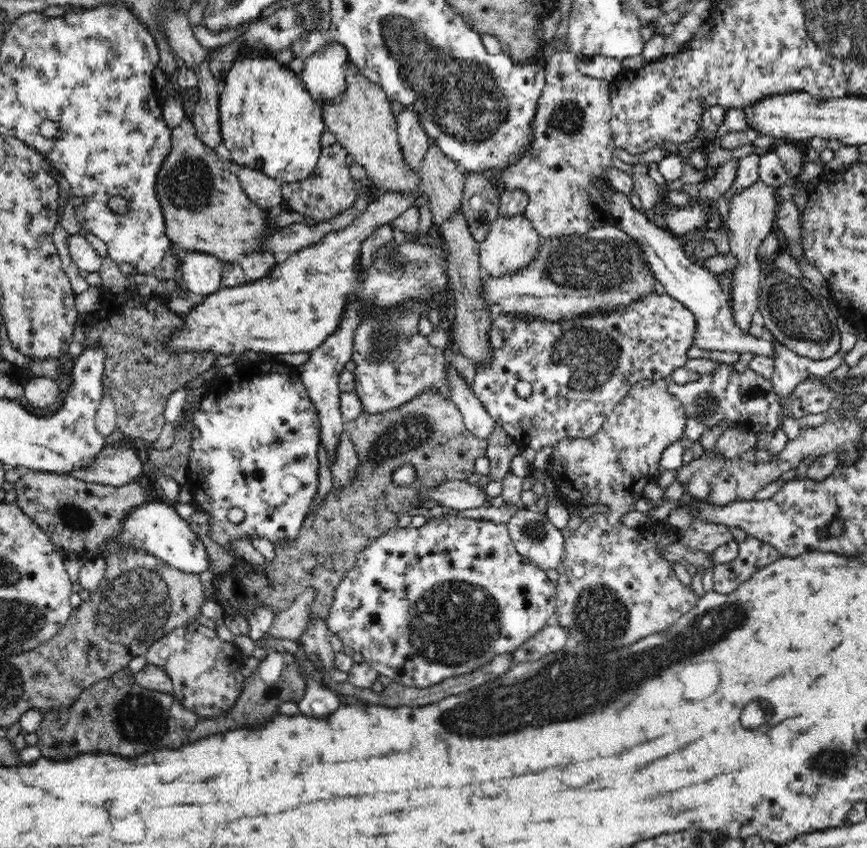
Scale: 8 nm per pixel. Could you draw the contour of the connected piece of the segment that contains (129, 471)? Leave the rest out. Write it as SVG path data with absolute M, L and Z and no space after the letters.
M106 446L106 454L102 454L102 466L88 468L88 470L76 470L71 475L86 483L122 487L132 483L135 478L143 474L144 462L142 467L140 458L132 450L120 450L120 448Z

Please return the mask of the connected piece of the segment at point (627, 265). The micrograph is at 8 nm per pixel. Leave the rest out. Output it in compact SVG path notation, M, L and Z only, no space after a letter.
M615 224L594 227L582 235L552 236L542 240L528 266L484 280L484 288L490 292L490 300L498 304L509 320L546 320L552 323L576 321L588 316L608 316L616 307L626 306L654 292L654 280L644 266L644 249L634 236L619 230Z

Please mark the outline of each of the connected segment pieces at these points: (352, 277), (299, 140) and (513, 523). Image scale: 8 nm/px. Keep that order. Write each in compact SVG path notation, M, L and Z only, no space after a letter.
M379 192L379 198L372 199L366 211L360 214L347 228L326 234L318 243L308 246L303 250L291 254L282 264L277 263L272 272L256 282L247 282L237 287L222 287L220 290L206 295L203 301L193 304L192 309L184 318L190 322L190 330L178 338L178 346L198 346L198 350L214 350L217 356L224 354L246 354L248 350L255 353L265 352L272 354L296 354L311 353L322 346L326 338L330 338L340 330L346 306L357 300L350 300L352 296L362 300L359 306L359 322L370 320L374 322L386 322L388 312L396 314L398 308L406 310L408 302L411 304L423 303L432 300L432 294L436 294L436 300L446 306L446 290L448 290L448 276L444 272L444 250L438 246L420 246L412 242L404 244L386 243L378 248L371 258L370 266L363 270L361 264L361 244L382 226L389 225L399 215L402 215L414 204L412 197L402 197L394 192Z
M244 51L224 78L224 92L219 94L220 130L232 160L280 183L305 180L317 165L326 124L321 105L306 90L300 75L268 52Z
M534 508L520 509L506 525L517 551L526 558L532 559L532 562L537 563L542 570L558 568L559 560L563 558L562 552L566 538L562 536L560 529L550 523L546 514L542 514Z

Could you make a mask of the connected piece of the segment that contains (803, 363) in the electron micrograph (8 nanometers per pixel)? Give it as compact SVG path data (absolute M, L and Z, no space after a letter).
M776 338L770 342L773 342L776 348L776 350L774 350L773 359L775 367L771 383L774 392L781 400L786 400L788 394L792 394L792 390L794 390L806 377L810 375L824 377L834 372L838 366L844 363L845 354L842 350L826 360L815 361L802 358L793 350L782 345L780 341L776 341Z

